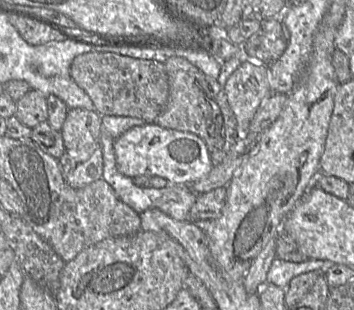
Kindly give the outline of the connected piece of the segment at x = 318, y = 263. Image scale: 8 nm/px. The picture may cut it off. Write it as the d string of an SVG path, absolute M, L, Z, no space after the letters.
M277 257L272 261L270 269L267 273L267 283L274 284L282 289L286 289L294 277L310 271L322 271L326 273L327 269L335 263L331 261L307 259L301 263L294 263L281 260Z

